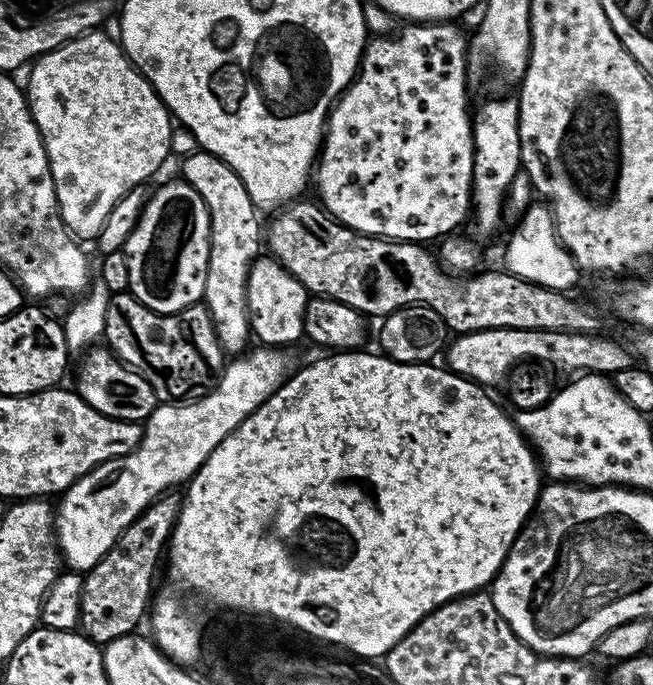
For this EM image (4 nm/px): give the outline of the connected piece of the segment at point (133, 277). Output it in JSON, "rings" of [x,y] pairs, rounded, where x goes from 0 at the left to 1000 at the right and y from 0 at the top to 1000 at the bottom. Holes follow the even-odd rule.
{"rings":[[[251,286],[245,298],[236,298],[225,305],[225,318],[216,320],[187,366],[196,375],[196,418],[210,441],[247,461],[263,461],[311,439],[325,337],[319,328],[319,308],[309,301],[282,298],[276,286],[265,292]],[[250,321],[257,327],[250,327]]]}

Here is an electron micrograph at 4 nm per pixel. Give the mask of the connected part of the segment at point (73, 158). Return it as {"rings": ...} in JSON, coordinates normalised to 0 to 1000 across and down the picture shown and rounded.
{"rings":[[[159,44],[133,47],[130,53],[121,53],[116,58],[101,61],[95,69],[77,73],[67,82],[61,82],[47,95],[49,107],[43,111],[43,123],[40,121],[40,145],[44,158],[49,161],[49,181],[54,191],[60,193],[67,203],[67,218],[74,226],[74,241],[77,242],[77,254],[83,260],[83,277],[89,289],[89,301],[92,311],[98,320],[98,328],[110,339],[110,343],[124,352],[145,352],[153,343],[156,330],[162,324],[162,318],[168,312],[168,307],[181,296],[194,280],[202,274],[208,274],[213,269],[231,264],[231,257],[243,248],[251,239],[251,232],[257,228],[257,220],[263,216],[263,181],[265,171],[256,158],[251,156],[250,146],[243,137],[233,130],[233,124],[221,115],[213,99],[196,88],[196,82],[184,69],[176,57],[172,58],[159,48]]]}

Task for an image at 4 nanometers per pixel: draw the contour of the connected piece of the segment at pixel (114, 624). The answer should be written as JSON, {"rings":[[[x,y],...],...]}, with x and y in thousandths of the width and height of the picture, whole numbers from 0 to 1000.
{"rings":[[[263,723],[240,724],[230,740],[217,745],[217,750],[211,750],[211,756],[205,756],[205,762],[199,762],[199,768],[193,768],[193,774],[175,791],[172,801],[141,831],[127,836],[129,854],[126,855],[126,873],[123,874],[119,917],[135,933],[147,936],[155,943],[167,940],[170,934],[182,928],[204,927],[213,918],[208,915],[213,914],[214,904],[219,899],[222,904],[224,895],[228,892],[230,877],[236,870],[233,839],[239,835],[239,822],[243,818],[247,822],[248,807],[260,788],[260,774],[270,769],[270,759],[276,755],[277,726]]]}

